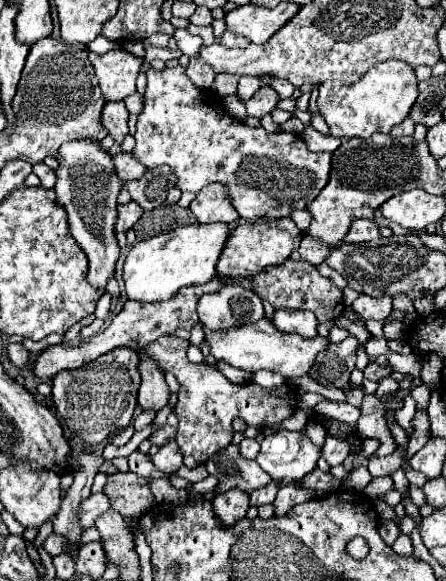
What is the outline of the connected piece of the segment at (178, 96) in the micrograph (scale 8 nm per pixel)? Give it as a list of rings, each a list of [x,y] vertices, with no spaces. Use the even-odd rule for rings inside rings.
[[[167,68],[167,70],[149,70],[147,72],[147,92],[145,92],[145,106],[137,120],[135,132],[135,148],[133,156],[141,162],[147,170],[155,166],[171,166],[177,174],[177,188],[181,192],[199,194],[199,190],[207,184],[219,182],[231,196],[233,206],[237,208],[239,216],[245,220],[275,220],[289,216],[293,208],[305,210],[305,206],[317,198],[321,188],[329,180],[331,170],[331,154],[329,152],[311,152],[305,140],[299,134],[289,132],[275,132],[267,134],[263,126],[251,128],[237,118],[229,116],[221,108],[221,100],[213,90],[197,88],[187,76],[185,68]]]

